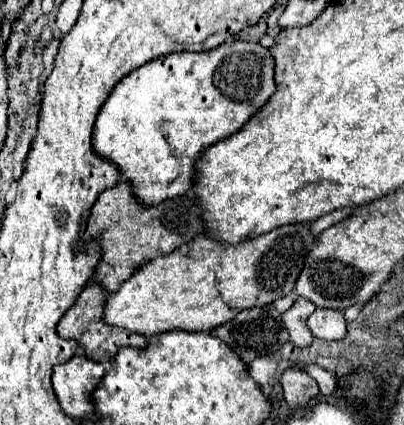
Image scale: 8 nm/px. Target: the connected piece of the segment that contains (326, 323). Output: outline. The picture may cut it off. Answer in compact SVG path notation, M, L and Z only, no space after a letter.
M315 309L315 313L307 321L313 337L325 339L325 341L339 341L347 335L347 323L343 317L343 311L335 309Z

